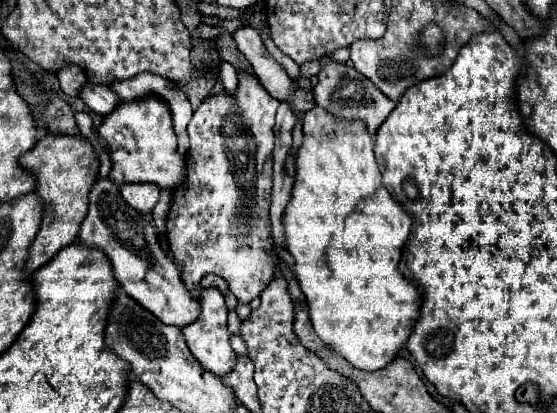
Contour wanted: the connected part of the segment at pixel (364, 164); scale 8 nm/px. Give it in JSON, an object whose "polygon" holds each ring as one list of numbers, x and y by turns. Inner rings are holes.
{"polygon":[[314,105,304,115,304,141,294,161,296,175,292,197,282,217,286,235,284,249,294,257,292,273,306,297,312,327,328,349,340,353,354,367,364,371,382,369,408,339,410,325,420,309,418,289,398,271,400,253,410,235,412,219,384,189,374,159,374,137,362,121,342,121]]}

